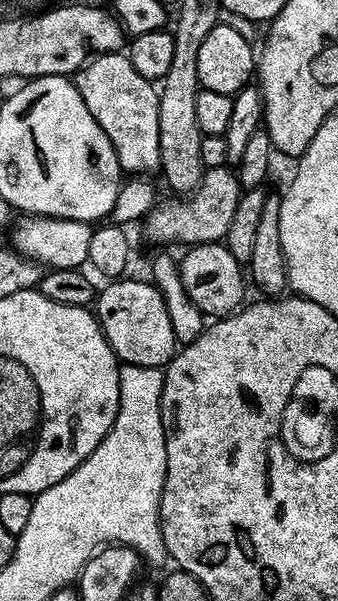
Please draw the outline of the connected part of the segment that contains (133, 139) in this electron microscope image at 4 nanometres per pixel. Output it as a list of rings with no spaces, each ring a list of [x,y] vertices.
[[[123,52],[102,53],[99,57],[92,58],[79,73],[74,77],[78,91],[90,107],[90,115],[106,131],[114,151],[118,155],[118,163],[121,170],[128,175],[152,175],[160,169],[159,159],[159,139],[158,139],[158,109],[160,94],[157,86],[153,82],[147,81],[138,71],[134,71],[134,63]]]

